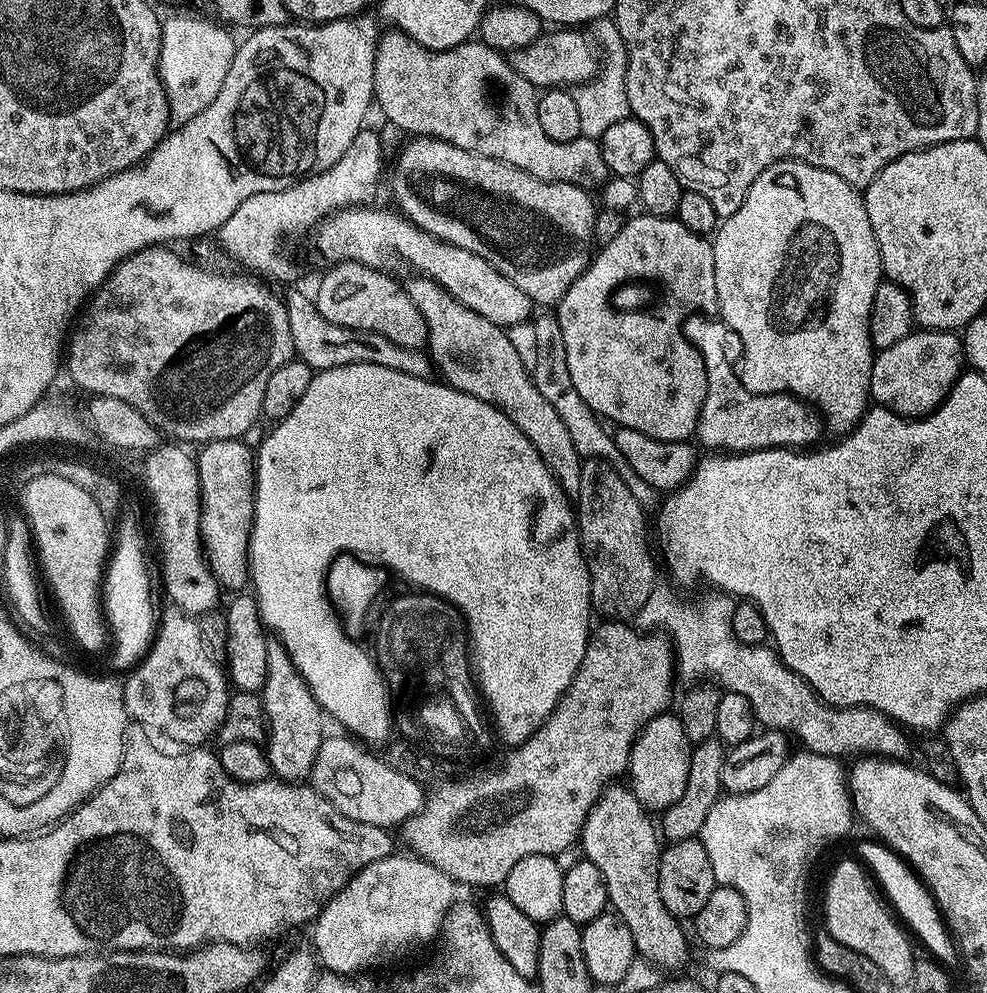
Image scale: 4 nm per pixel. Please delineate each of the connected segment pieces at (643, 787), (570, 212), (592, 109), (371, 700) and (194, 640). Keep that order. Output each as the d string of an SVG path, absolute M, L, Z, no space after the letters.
M665 714L652 719L632 743L632 757L628 759L627 775L632 776L630 787L640 805L652 814L663 813L665 808L674 806L674 802L682 798L682 790L686 790L691 757L692 748L679 715Z
M431 136L412 138L409 139L409 141L409 144L397 154L396 165L392 168L392 196L396 199L397 204L395 207L399 209L407 219L411 220L412 223L418 225L422 231L436 236L446 244L462 246L462 250L470 250L470 254L478 254L478 258L486 258L486 262L490 262L490 266L494 266L494 270L506 274L506 278L510 278L510 282L514 282L514 286L518 286L518 290L525 292L526 295L532 299L533 305L555 306L559 304L560 299L566 294L566 290L570 290L573 282L588 269L590 253L594 248L592 231L596 225L596 213L598 211L597 205L592 205L592 200L588 197L591 195L589 195L585 189L574 186L573 184L539 180L530 174L526 174L522 170L518 170L514 166L503 164L494 158L486 158L473 152L467 152L453 144L447 144L441 140L434 140Z
M612 18L597 20L591 25L591 35L602 53L598 64L598 71L591 77L590 82L585 82L572 92L574 106L578 106L578 114L582 119L578 122L582 126L581 137L599 138L614 126L614 122L629 119L628 99L626 98L626 66L628 55L626 46L622 42L622 34L618 34L616 21Z
M347 364L317 371L310 386L306 386L306 394L302 394L298 406L294 406L294 410L290 410L290 414L286 414L286 418L282 418L273 428L276 429L261 442L260 452L258 448L255 453L256 501L252 540L248 543L250 588L256 597L256 605L260 607L260 618L264 621L265 629L286 646L294 666L300 671L320 707L357 741L372 745L386 739L390 733L390 692L384 689L385 677L380 670L373 670L372 665L360 656L353 639L342 638L341 633L334 630L332 601L328 599L327 592L322 590L325 564L335 554L350 551L359 553L364 559L389 565L392 572L402 574L402 578L418 585L425 593L432 593L441 599L451 598L462 606L466 640L470 645L470 663L479 695L487 711L488 708L492 711L491 723L499 739L501 736L508 746L527 742L547 722L548 715L555 710L557 702L578 672L588 645L588 623L594 619L588 561L585 560L581 540L574 527L573 505L568 505L569 497L552 471L544 465L538 450L534 450L530 438L526 438L526 434L522 434L522 430L518 430L518 426L514 426L514 422L510 422L502 410L457 388L451 388L439 379L414 378L411 374L402 374L398 370L389 370L387 366L373 364Z
M168 606L164 617L159 617L151 648L128 677L123 681L124 705L135 723L169 736L176 746L204 746L219 733L228 709L230 681L225 669L206 654L199 623L187 612Z

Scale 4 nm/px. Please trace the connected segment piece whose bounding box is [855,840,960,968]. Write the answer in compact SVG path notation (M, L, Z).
M866 840L860 843L856 848L857 853L855 852L855 855L865 867L869 868L897 917L914 936L915 934L918 935L919 940L930 950L929 955L941 965L948 968L956 964L959 965L959 947L927 885L912 871L903 857L897 855L887 845L876 840L873 841Z

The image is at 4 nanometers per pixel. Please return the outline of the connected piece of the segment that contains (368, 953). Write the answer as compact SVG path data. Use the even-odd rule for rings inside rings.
M393 854L366 866L316 917L310 928L311 947L327 971L347 977L364 974L441 935L448 912L457 903L458 885L430 862L407 855Z

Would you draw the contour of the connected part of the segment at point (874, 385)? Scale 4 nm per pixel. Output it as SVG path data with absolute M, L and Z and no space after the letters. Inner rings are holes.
M913 330L902 342L894 346L879 349L873 355L870 370L870 396L879 407L889 408L905 418L923 418L929 416L948 396L950 389L965 367L964 346L956 332L934 332L931 330Z

